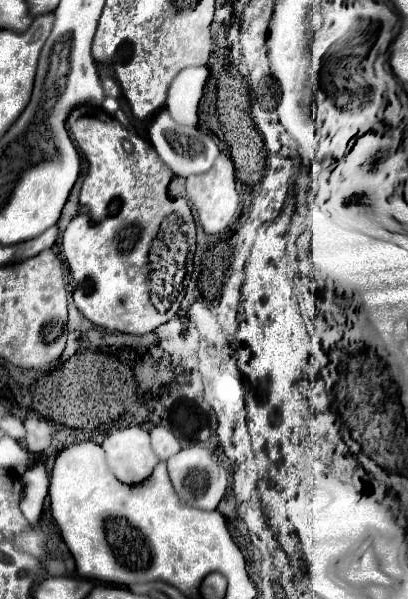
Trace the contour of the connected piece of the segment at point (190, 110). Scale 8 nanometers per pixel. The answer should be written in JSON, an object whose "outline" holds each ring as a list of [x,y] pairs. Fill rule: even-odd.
{"outline":[[[197,66],[185,68],[173,78],[165,100],[165,110],[171,112],[171,118],[177,120],[177,124],[197,126],[197,106],[203,96],[207,76],[209,70],[205,66]]]}

